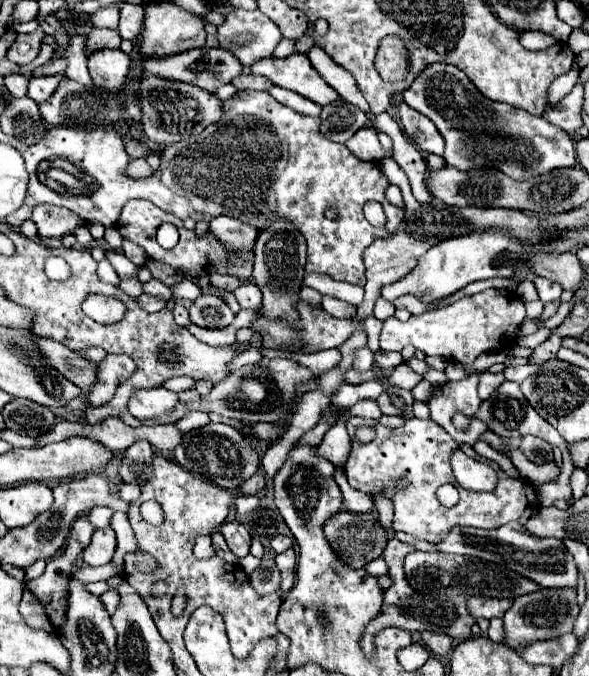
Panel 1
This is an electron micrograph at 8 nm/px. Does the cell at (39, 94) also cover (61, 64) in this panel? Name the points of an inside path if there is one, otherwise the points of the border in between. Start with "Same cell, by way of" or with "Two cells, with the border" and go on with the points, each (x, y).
Two cells, with the border (34, 77), (41, 77), (42, 75), (61, 75), (64, 77)

